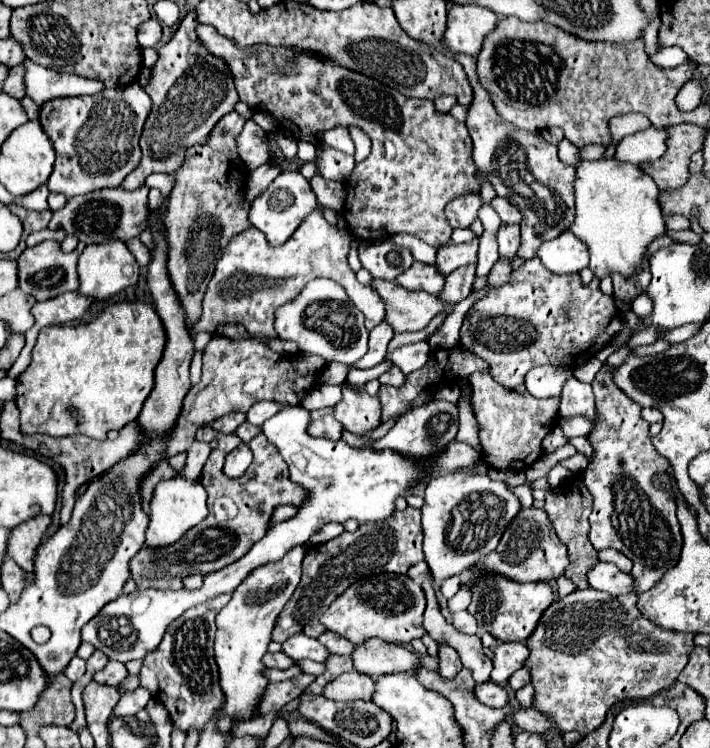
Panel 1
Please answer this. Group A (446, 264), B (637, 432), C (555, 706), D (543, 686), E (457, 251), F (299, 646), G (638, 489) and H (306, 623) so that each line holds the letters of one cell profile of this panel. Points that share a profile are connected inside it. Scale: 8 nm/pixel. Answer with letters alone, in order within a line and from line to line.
A E
B G
C D
F
H

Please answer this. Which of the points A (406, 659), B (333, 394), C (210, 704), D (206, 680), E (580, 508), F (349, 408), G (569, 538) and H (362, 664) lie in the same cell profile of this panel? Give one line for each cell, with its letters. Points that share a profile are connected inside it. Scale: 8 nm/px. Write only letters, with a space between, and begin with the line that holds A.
A H
B
C D
E G
F

